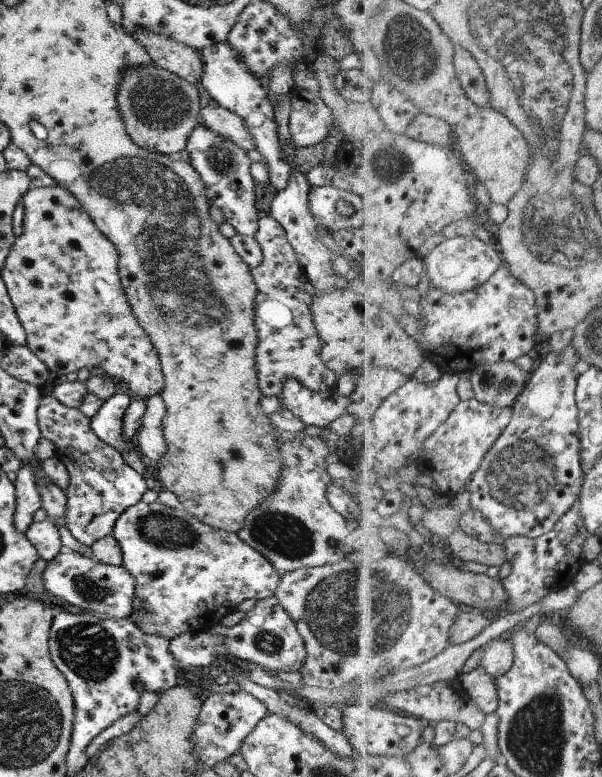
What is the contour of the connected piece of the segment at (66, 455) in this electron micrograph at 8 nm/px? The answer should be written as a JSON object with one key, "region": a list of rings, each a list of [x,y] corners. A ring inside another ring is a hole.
{"region":[[[46,381],[39,390],[38,405],[36,408],[37,426],[40,436],[53,443],[55,455],[64,464],[68,472],[68,483],[64,488],[65,514],[64,527],[71,536],[81,544],[90,546],[96,540],[112,534],[112,528],[117,517],[131,505],[139,502],[141,494],[147,490],[145,476],[133,471],[114,448],[101,442],[89,428],[89,419],[79,412],[79,409],[63,406],[50,392],[51,382]]]}

